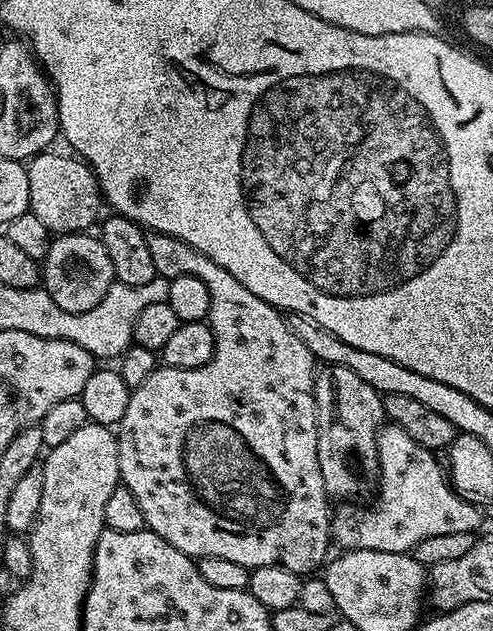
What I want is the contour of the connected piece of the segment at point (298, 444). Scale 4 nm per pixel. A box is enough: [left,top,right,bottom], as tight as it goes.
[115,231,331,577]

